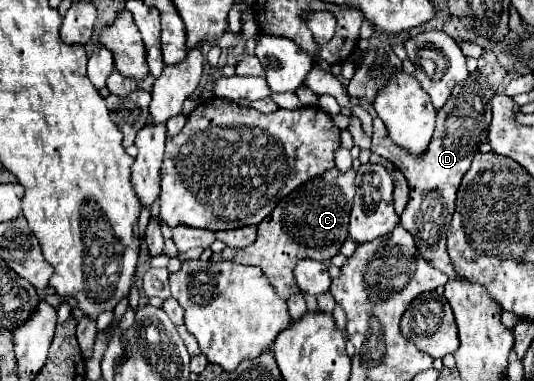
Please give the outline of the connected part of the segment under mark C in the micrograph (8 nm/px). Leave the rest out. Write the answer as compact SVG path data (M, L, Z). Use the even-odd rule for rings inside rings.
M334 167L328 173L322 173L320 177L312 177L310 181L294 189L290 195L286 195L276 205L276 209L258 225L258 237L252 245L248 245L246 249L226 247L224 251L214 253L212 261L258 265L272 283L274 291L282 299L288 299L298 291L298 285L292 275L296 263L304 257L312 257L316 261L332 259L338 253L340 245L346 241L348 217L354 197L354 175L354 169L340 173Z

